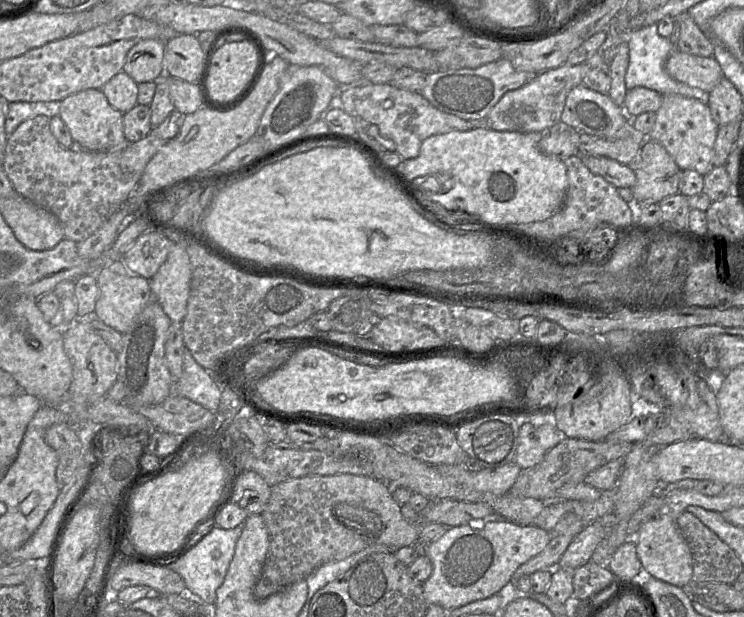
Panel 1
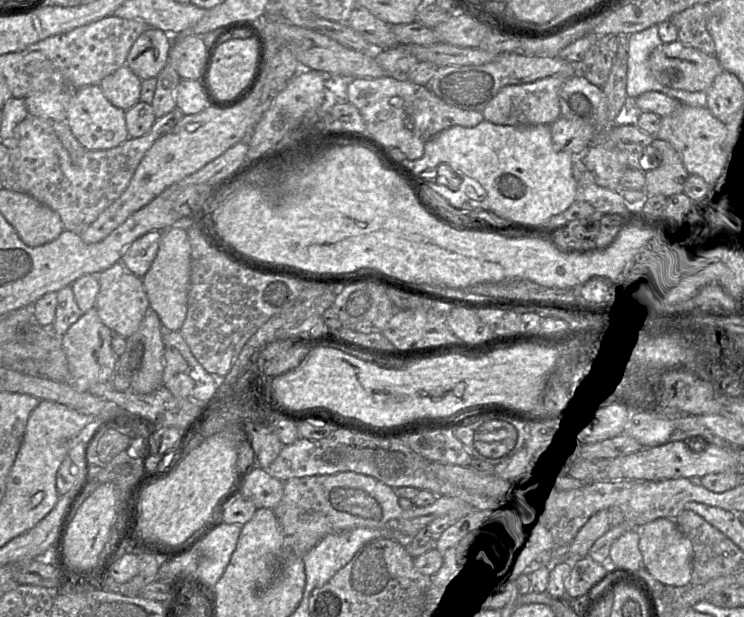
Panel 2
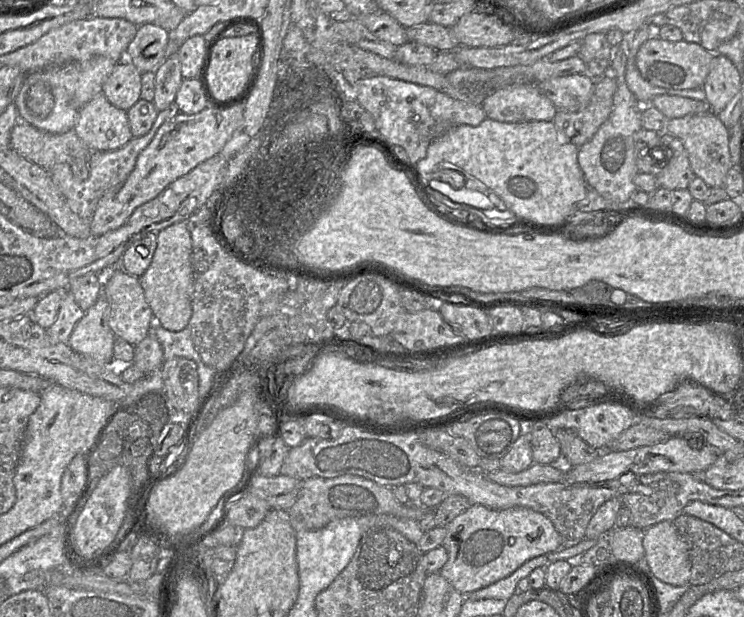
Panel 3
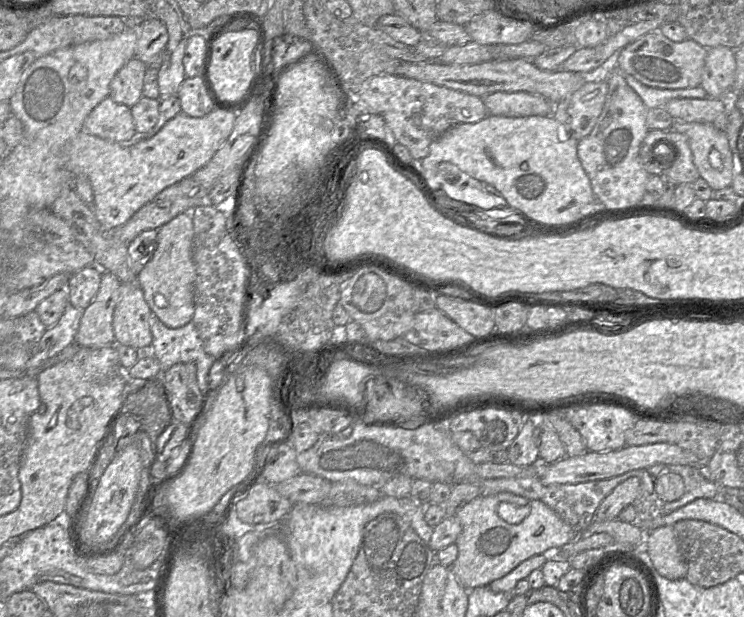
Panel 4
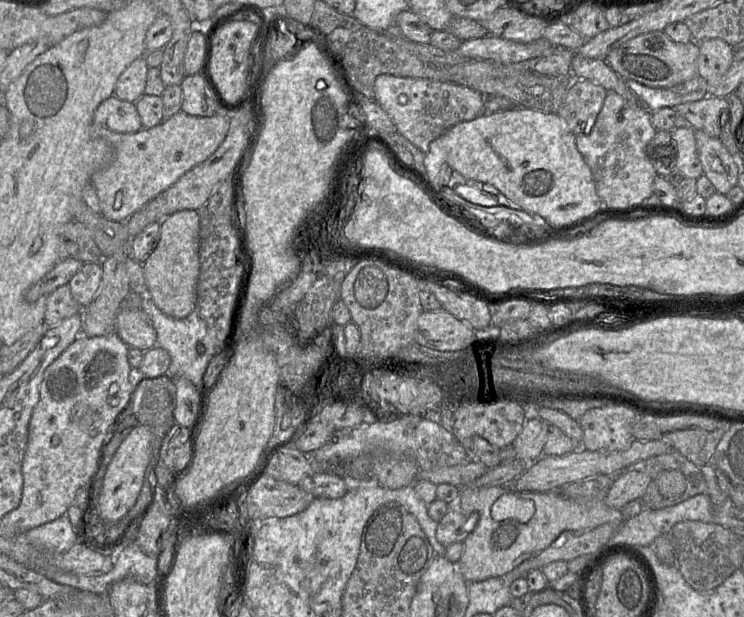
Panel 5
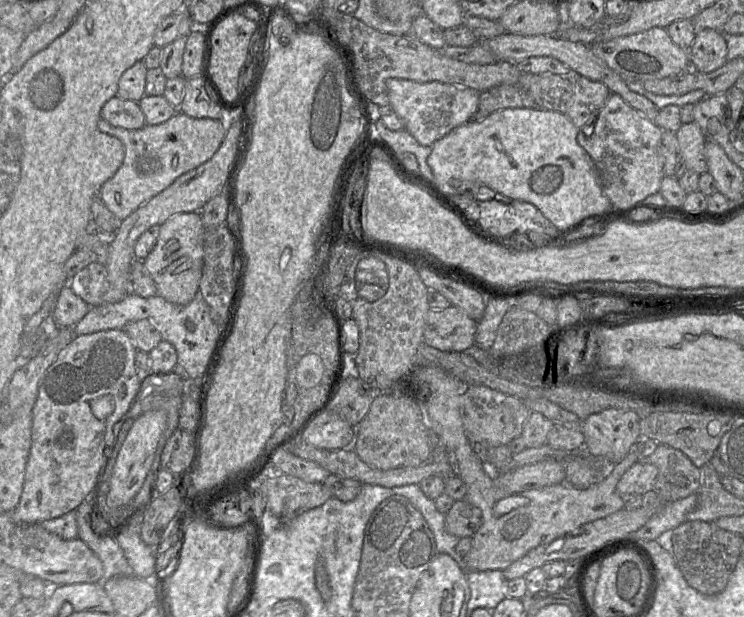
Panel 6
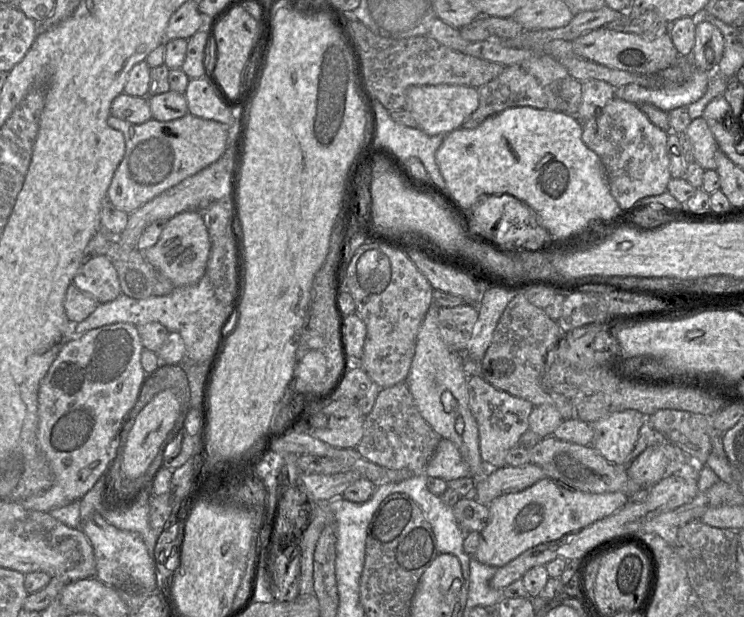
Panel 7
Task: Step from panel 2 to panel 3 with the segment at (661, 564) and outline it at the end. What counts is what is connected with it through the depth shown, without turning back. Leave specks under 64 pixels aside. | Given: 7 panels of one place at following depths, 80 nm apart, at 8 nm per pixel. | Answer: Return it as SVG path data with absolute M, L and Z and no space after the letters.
M662 521L647 528L643 547L648 565L659 580L674 586L688 584L691 557L673 521Z

